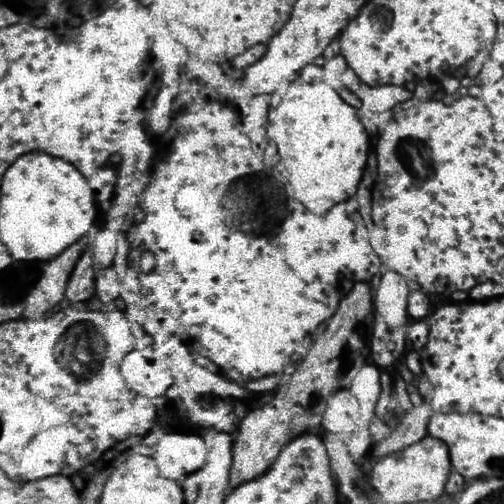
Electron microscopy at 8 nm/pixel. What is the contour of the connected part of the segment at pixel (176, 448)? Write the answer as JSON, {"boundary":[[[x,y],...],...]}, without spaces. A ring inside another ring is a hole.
{"boundary":[[[165,434],[153,446],[153,460],[163,478],[181,482],[187,474],[195,472],[205,464],[207,448],[197,434]]]}

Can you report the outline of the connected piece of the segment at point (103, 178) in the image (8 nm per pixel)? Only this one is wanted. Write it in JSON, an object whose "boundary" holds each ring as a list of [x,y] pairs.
{"boundary":[[[101,166],[95,170],[95,174],[89,178],[93,192],[97,198],[109,198],[113,196],[115,190],[115,180],[117,180],[117,170],[113,166]]]}

